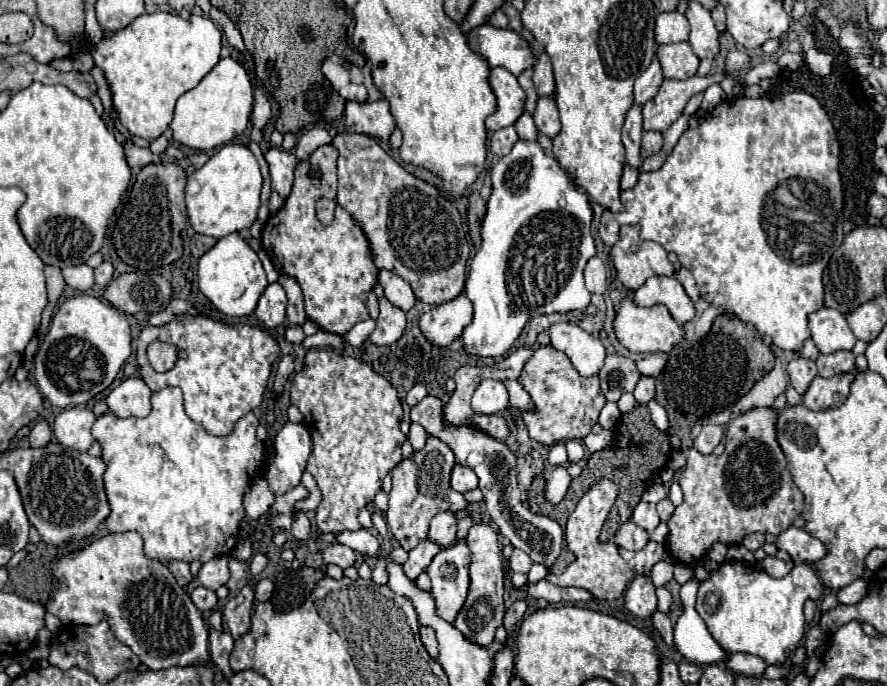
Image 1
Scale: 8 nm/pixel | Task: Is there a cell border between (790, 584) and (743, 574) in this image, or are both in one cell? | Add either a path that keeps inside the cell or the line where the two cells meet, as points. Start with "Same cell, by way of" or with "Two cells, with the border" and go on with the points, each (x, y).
Same cell, by way of (759, 578)

